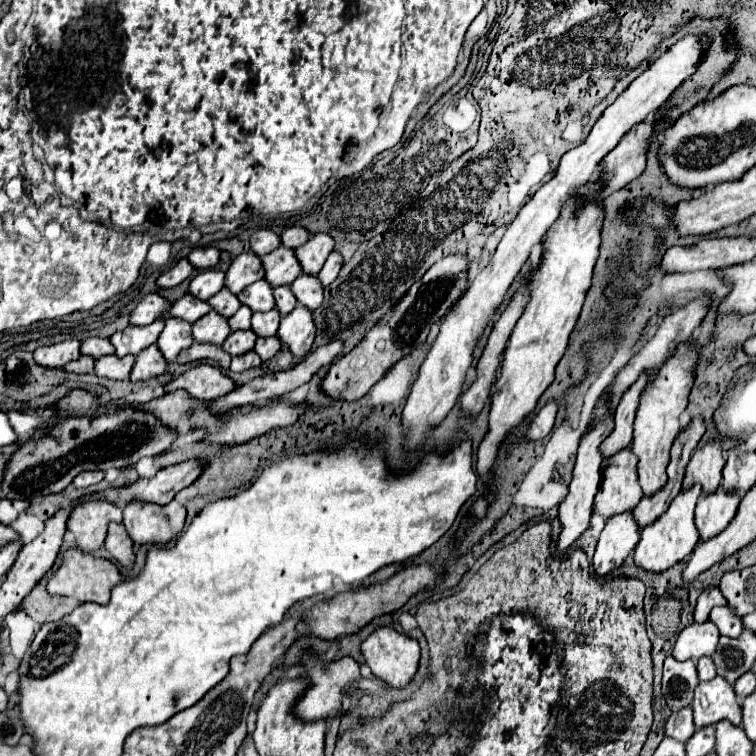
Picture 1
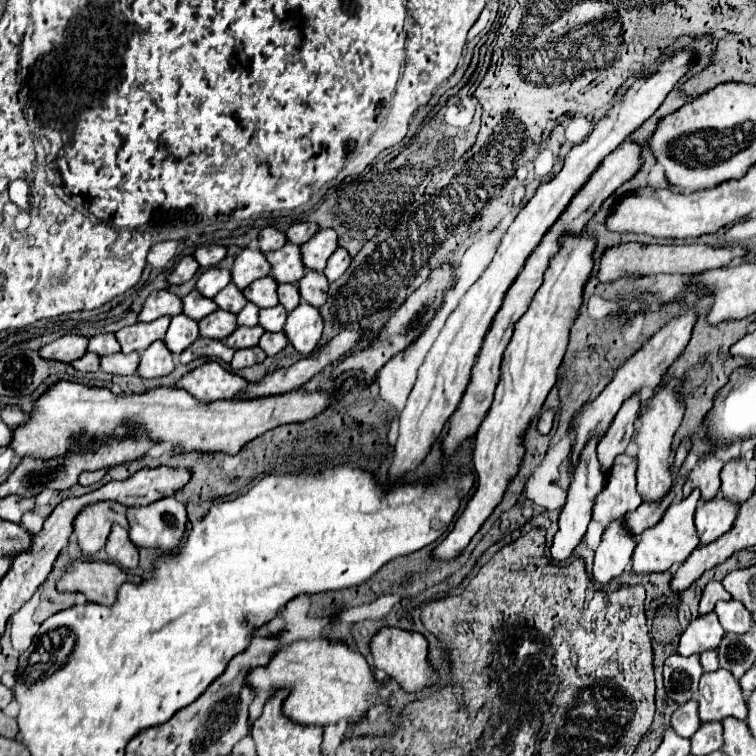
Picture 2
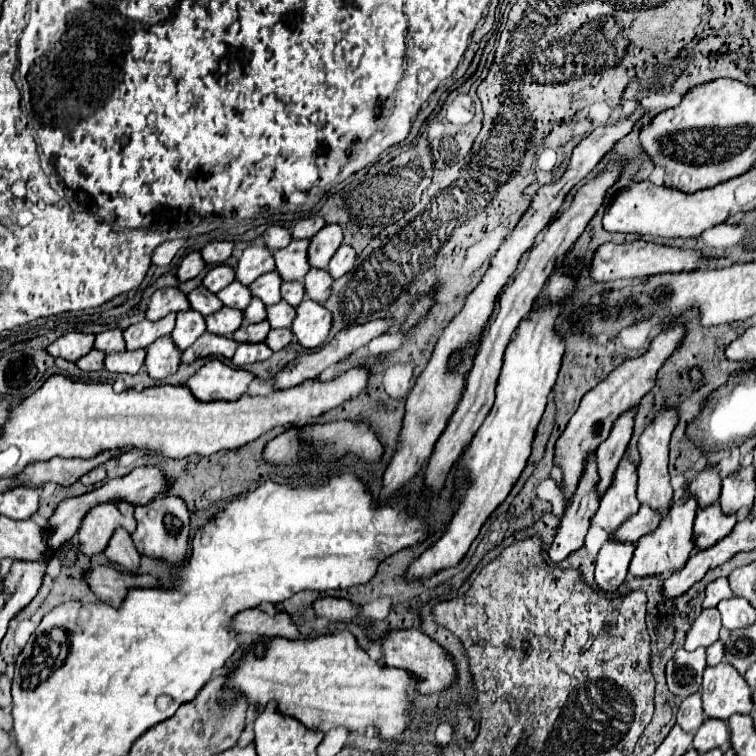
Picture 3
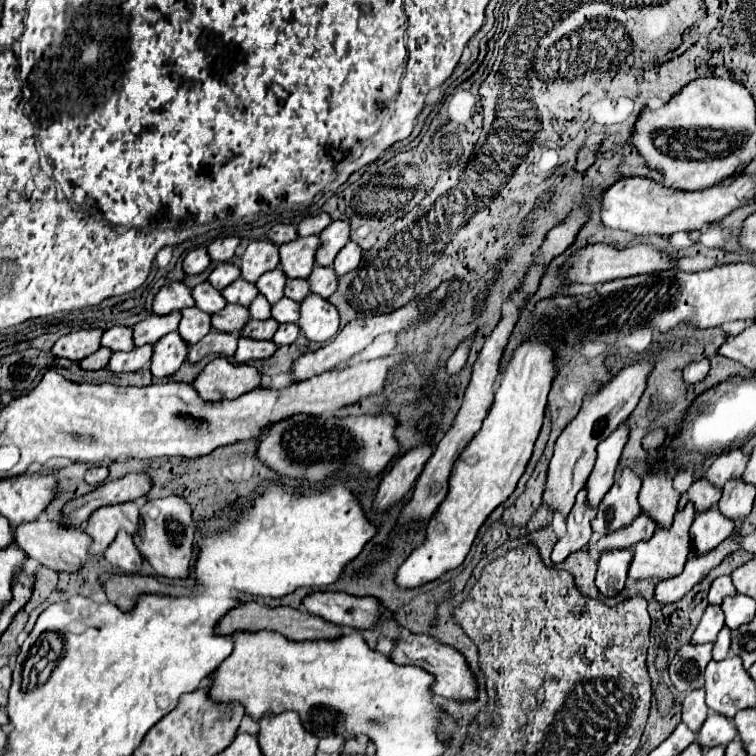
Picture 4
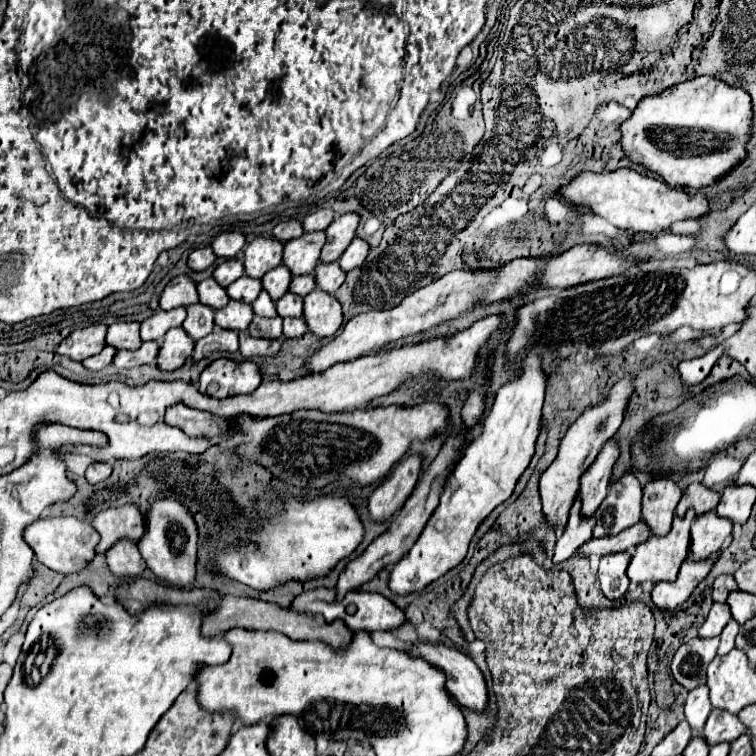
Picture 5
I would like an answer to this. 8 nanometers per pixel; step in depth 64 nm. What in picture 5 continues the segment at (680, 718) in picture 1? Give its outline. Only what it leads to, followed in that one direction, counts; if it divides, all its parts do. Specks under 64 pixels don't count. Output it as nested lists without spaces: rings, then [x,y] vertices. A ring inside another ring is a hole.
[[[700,686],[700,688],[690,690],[688,696],[686,696],[686,706],[684,706],[686,720],[692,726],[692,730],[696,730],[696,732],[702,732],[702,728],[706,724],[706,718],[712,710],[708,692],[710,692],[708,686]]]

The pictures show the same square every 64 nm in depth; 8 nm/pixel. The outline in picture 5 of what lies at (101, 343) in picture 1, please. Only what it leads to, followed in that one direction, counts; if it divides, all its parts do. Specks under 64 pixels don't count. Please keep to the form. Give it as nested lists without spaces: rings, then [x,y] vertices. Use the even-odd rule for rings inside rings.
[[[118,322],[108,328],[106,344],[124,350],[138,350],[142,346],[140,322]]]

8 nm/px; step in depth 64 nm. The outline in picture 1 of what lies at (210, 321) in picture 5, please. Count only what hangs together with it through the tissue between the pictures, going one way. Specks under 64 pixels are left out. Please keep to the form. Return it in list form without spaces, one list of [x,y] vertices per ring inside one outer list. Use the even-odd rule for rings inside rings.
[[[168,318],[166,320],[166,328],[160,334],[160,340],[156,344],[164,352],[166,360],[172,362],[192,342],[194,342],[192,324],[186,322],[186,320],[180,320],[180,318]]]

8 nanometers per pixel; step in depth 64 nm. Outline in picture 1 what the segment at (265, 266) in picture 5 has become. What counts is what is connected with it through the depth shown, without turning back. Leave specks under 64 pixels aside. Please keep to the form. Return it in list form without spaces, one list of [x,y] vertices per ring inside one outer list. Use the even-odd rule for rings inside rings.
[[[242,252],[238,258],[232,260],[226,272],[226,288],[238,294],[246,286],[262,278],[264,278],[264,266],[262,266],[260,256],[256,256],[254,252]]]

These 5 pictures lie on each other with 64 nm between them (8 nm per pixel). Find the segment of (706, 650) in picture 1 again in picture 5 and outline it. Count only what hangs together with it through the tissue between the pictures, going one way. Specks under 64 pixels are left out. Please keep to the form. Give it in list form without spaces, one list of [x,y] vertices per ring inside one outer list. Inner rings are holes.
[[[714,602],[710,614],[706,616],[706,622],[702,624],[698,636],[704,636],[704,638],[712,638],[712,636],[718,636],[724,626],[728,624],[728,620],[732,620],[732,614],[730,614],[730,608],[728,604],[720,604],[720,602]]]

